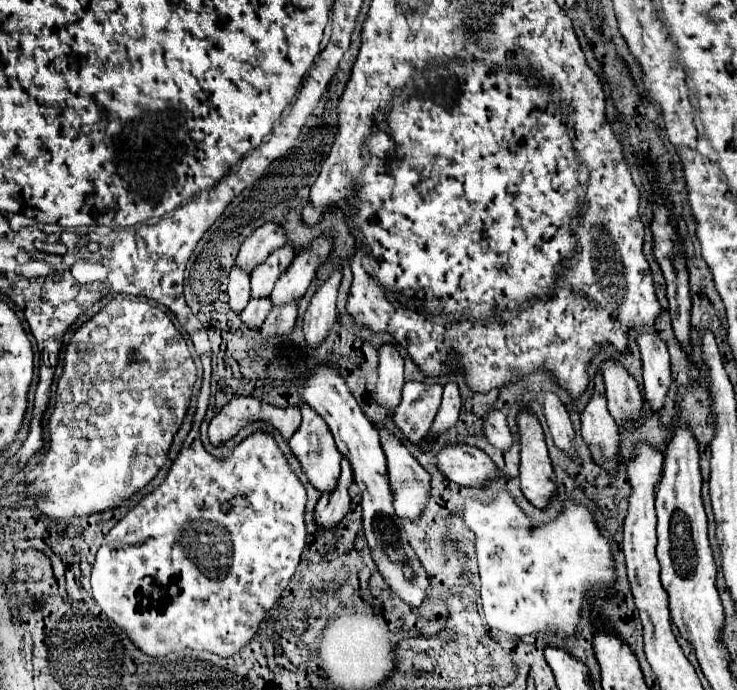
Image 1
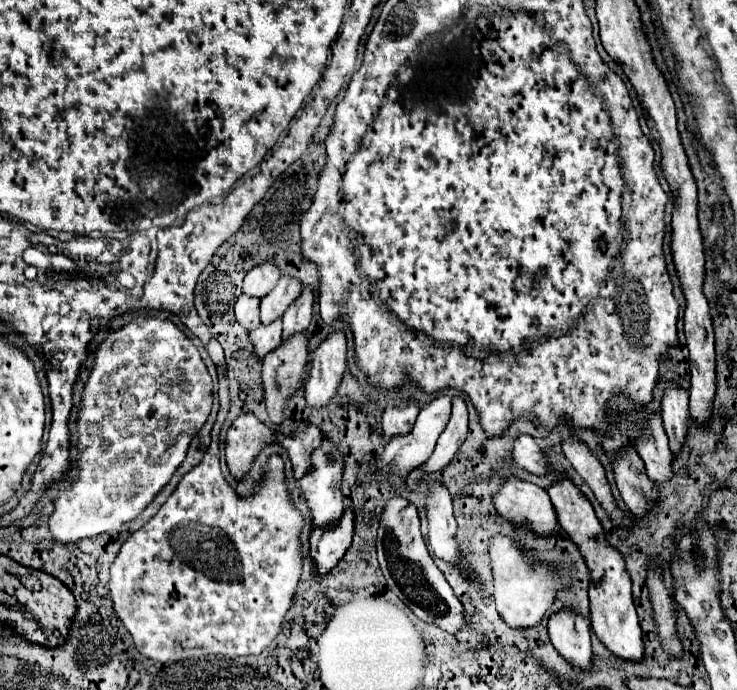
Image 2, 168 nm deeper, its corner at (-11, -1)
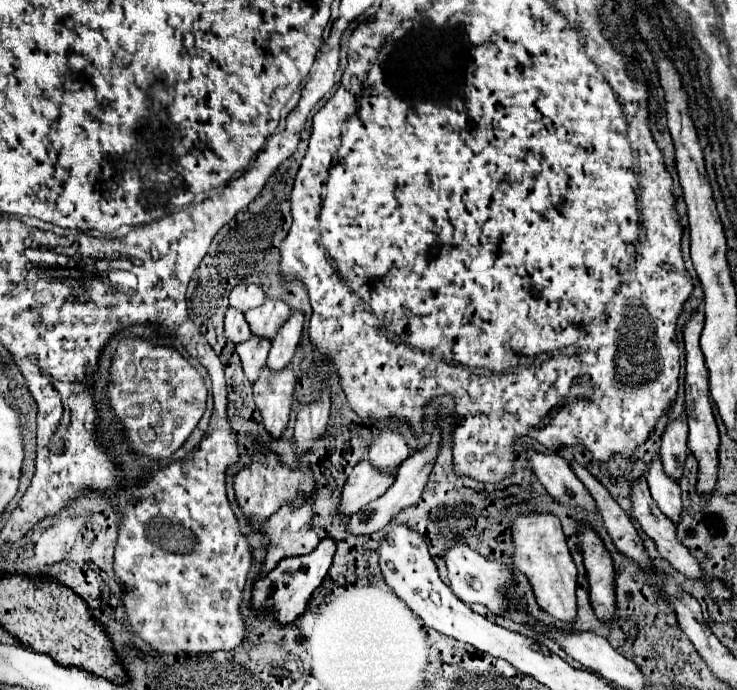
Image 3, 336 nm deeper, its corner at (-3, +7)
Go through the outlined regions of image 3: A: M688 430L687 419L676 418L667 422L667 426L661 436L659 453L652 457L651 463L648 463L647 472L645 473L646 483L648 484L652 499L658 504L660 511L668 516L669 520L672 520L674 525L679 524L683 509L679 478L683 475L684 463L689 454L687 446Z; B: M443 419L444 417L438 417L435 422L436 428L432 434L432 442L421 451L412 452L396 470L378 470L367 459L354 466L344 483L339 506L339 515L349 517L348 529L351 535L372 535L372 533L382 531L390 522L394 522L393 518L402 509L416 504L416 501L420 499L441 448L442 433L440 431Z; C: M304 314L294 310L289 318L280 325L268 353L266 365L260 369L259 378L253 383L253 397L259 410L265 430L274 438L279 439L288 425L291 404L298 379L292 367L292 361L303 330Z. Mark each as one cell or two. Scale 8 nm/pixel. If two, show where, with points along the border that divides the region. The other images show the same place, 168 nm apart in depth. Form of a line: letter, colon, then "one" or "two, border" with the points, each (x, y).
A: two, border (657, 454), (661, 457), (663, 469), (673, 479), (678, 481)
B: two, border (396, 470), (394, 480), (380, 495), (348, 516)
C: two, border (266, 364), (268, 368), (273, 370), (291, 366)

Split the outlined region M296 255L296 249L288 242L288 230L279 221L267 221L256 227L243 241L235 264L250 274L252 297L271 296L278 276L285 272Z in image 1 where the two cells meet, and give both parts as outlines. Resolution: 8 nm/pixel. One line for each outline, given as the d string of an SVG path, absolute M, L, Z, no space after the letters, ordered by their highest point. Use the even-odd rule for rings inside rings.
M267 221L256 227L243 241L235 264L251 274L257 264L264 263L275 249L288 242L288 230L279 221Z
M287 242L285 245L278 247L267 256L264 263L257 264L251 270L250 290L252 297L271 296L272 289L278 276L285 272L296 255L296 249L292 244Z

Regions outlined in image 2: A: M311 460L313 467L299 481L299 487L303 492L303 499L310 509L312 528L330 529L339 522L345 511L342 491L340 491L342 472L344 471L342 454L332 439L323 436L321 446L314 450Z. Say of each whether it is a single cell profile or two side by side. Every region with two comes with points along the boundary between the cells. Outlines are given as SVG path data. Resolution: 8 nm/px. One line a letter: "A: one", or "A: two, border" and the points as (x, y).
A: one

